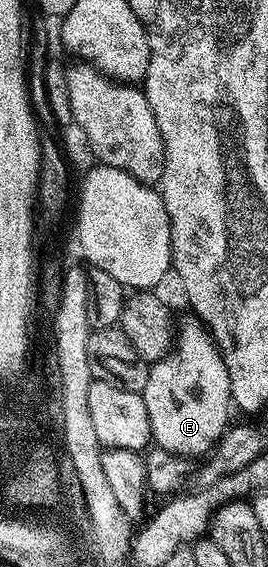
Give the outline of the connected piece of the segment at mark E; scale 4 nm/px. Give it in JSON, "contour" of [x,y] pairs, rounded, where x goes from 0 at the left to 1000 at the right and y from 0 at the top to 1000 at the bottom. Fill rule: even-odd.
{"contour":[[[709,563],[679,580],[672,575],[657,616],[556,644],[534,698],[582,790],[616,792],[664,810],[750,810],[821,778],[858,748],[862,675],[832,626],[746,566]]]}

